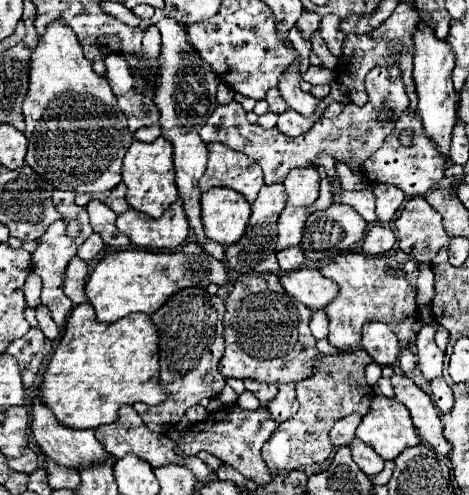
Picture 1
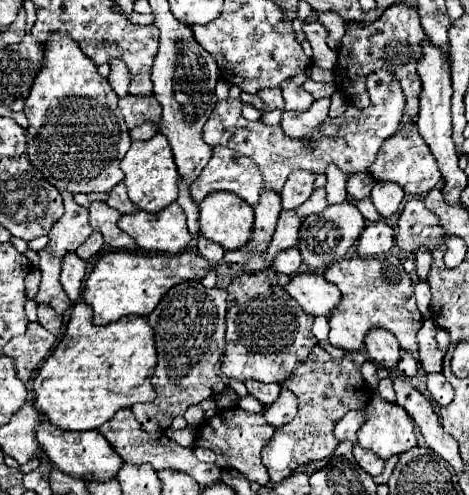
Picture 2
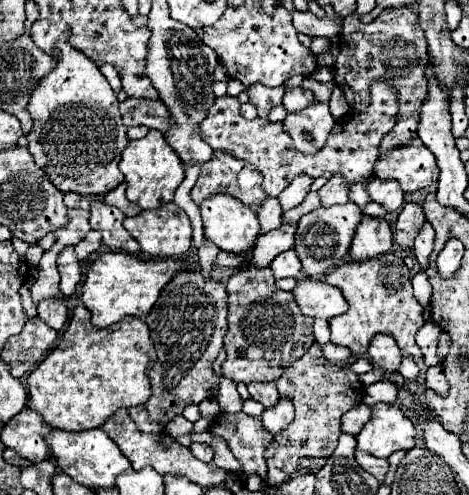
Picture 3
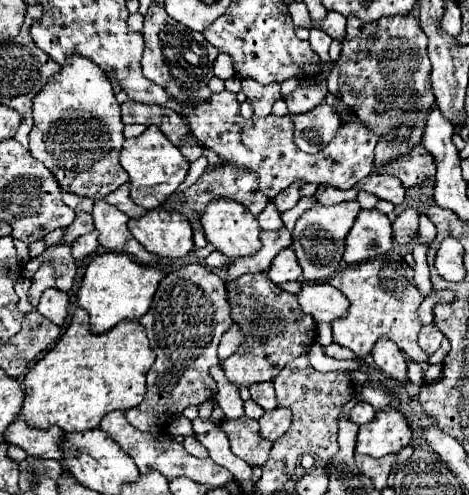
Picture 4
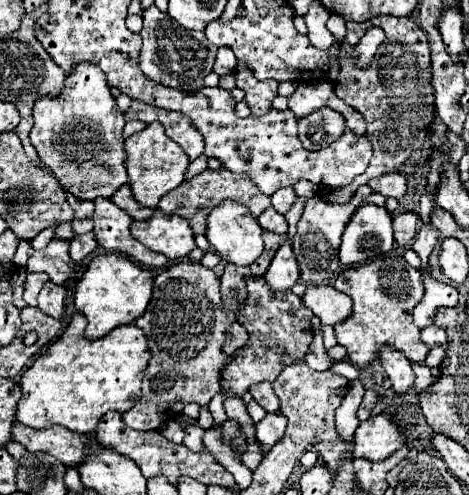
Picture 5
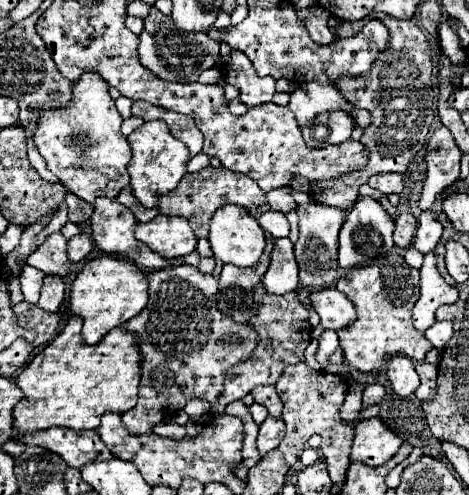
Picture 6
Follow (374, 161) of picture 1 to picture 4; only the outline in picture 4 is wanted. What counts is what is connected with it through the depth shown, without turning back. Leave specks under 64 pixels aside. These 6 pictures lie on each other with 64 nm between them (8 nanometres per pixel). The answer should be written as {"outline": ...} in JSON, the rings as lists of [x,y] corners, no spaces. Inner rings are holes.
{"outline":[[[418,144],[400,160],[392,160],[384,168],[380,168],[380,174],[396,176],[406,188],[410,188],[422,180],[432,180],[436,174],[436,164],[434,158],[424,150],[424,146]]]}

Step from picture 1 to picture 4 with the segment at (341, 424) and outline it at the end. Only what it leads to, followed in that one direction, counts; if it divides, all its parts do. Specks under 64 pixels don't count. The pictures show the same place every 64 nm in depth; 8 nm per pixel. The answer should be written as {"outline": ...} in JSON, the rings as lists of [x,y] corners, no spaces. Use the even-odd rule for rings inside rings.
{"outline":[[[358,402],[358,404],[354,406],[354,410],[350,412],[350,420],[356,422],[356,424],[364,424],[364,422],[370,422],[370,420],[374,418],[374,414],[376,414],[376,410],[374,410],[372,404],[368,404],[368,402]]]}

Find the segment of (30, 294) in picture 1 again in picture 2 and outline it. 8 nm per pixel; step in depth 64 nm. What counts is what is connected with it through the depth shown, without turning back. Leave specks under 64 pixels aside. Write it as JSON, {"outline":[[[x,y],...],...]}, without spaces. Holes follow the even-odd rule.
{"outline":[[[32,268],[30,274],[26,276],[26,296],[28,298],[34,298],[34,294],[38,290],[38,284],[40,284],[40,272],[36,268]]]}

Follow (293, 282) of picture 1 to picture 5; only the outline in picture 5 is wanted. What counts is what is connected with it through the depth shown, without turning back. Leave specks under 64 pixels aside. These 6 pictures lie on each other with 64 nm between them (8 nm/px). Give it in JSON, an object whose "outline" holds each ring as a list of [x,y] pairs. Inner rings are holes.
{"outline":[[[308,286],[302,302],[328,326],[340,324],[352,314],[352,300],[332,286]]]}

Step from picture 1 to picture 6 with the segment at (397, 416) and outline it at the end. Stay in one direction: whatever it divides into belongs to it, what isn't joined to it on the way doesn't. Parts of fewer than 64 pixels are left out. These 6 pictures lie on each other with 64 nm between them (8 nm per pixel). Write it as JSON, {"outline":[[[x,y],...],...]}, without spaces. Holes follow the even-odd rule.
{"outline":[[[380,418],[360,420],[354,426],[354,442],[352,442],[352,462],[362,462],[368,466],[382,466],[386,464],[402,446],[396,434],[392,434]]]}

